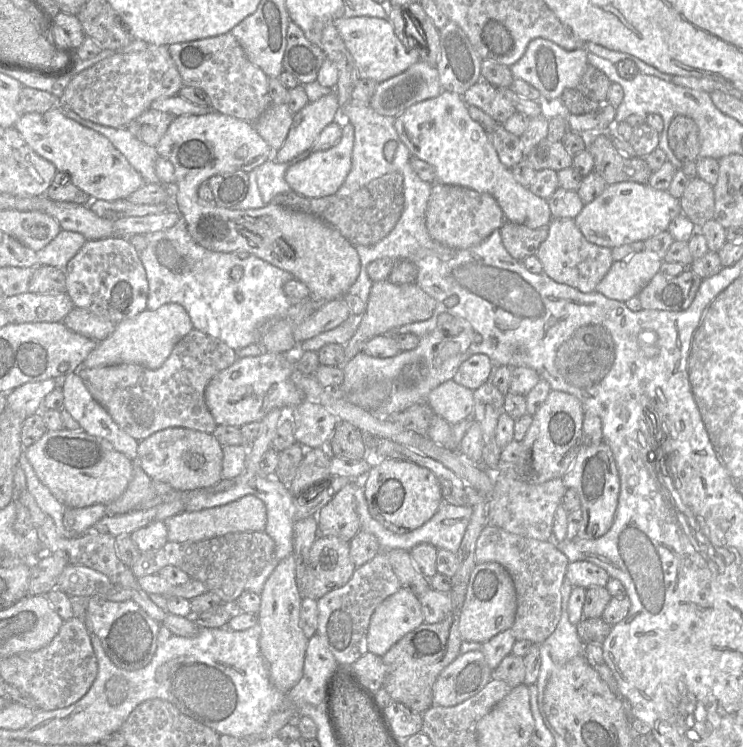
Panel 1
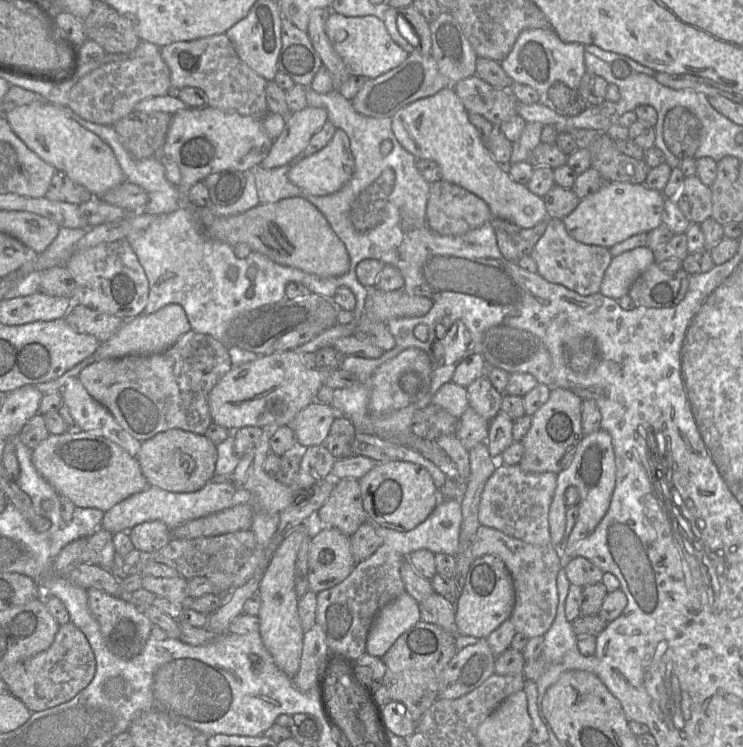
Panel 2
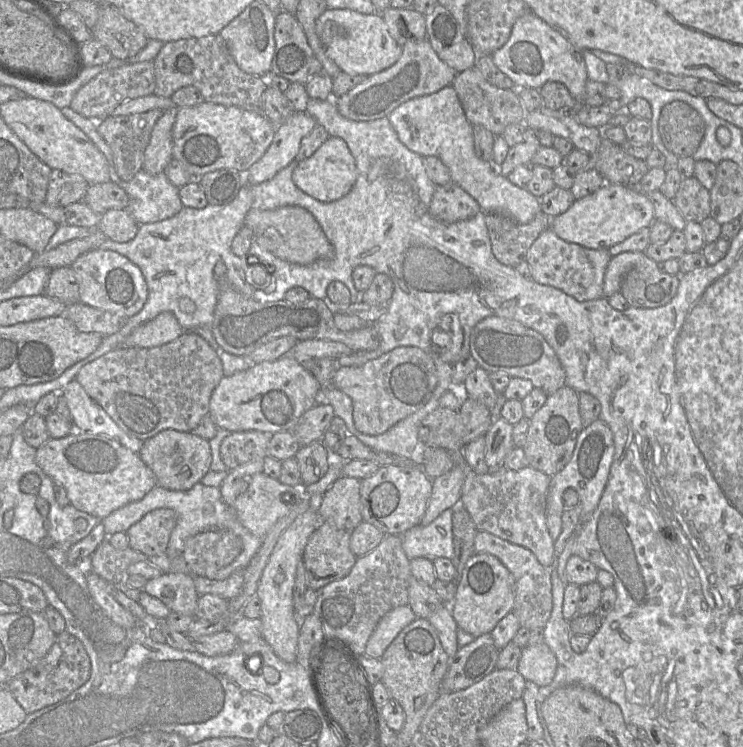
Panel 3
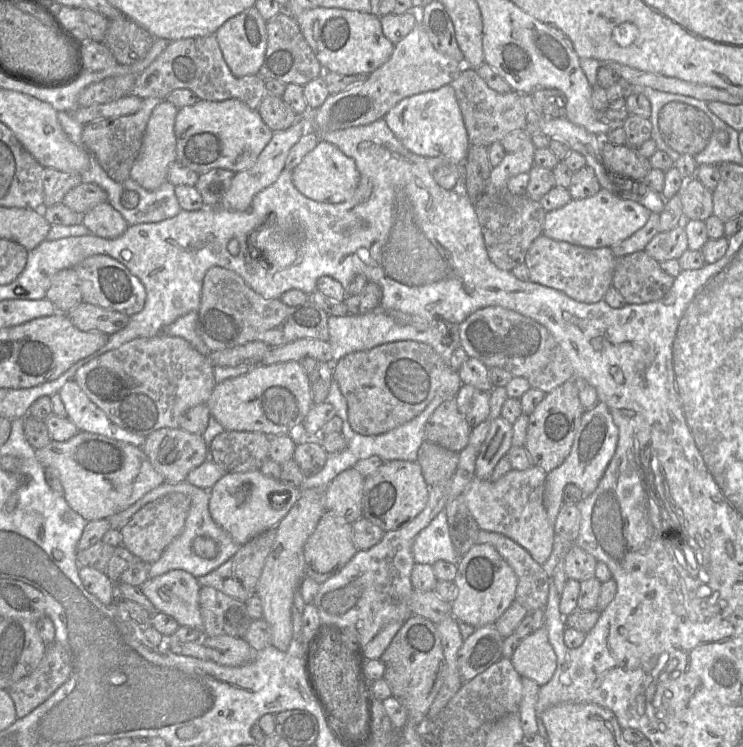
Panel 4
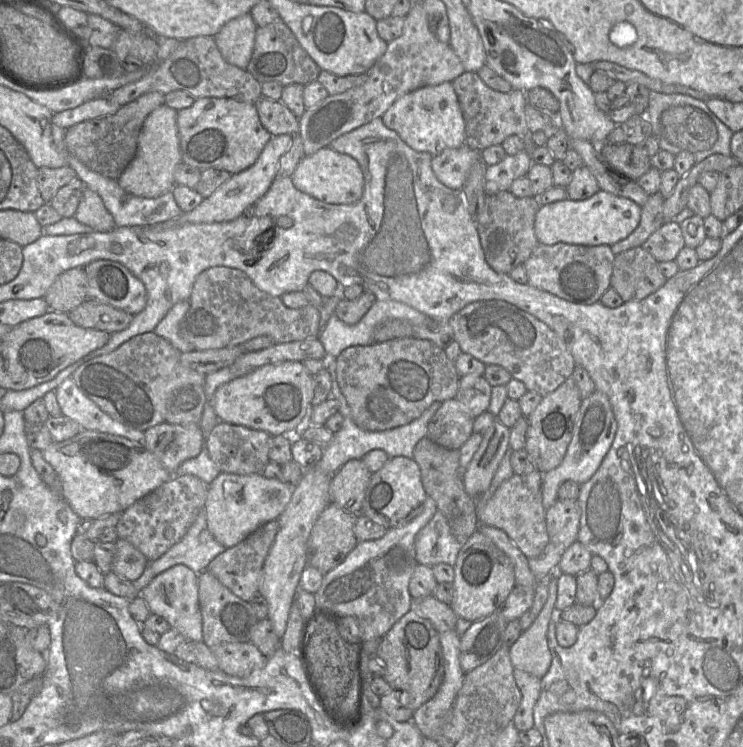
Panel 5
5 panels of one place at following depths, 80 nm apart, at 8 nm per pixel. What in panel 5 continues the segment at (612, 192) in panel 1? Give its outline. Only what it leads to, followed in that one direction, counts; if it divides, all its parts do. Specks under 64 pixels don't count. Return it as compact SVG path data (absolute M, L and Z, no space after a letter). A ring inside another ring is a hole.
M599 190L586 200L569 198L540 206L535 216L535 235L540 244L559 242L586 246L609 245L628 237L639 225L641 206L634 201Z

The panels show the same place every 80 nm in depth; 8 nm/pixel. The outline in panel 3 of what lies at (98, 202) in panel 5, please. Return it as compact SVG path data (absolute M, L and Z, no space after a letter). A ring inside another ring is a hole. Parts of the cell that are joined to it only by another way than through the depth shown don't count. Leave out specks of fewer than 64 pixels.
M110 209L101 214L98 229L116 242L128 242L137 235L140 224L126 209Z

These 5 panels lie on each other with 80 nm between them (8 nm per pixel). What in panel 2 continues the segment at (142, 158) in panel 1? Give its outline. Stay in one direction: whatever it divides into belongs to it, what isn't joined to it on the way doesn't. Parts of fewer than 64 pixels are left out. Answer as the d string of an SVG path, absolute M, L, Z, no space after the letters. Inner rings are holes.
M68 106L62 107L62 110L67 116L75 120L87 130L99 136L105 143L107 143L112 148L118 163L123 173L125 174L126 181L142 187L147 192L148 202L141 212L155 216L162 216L174 212L181 206L180 191L175 185L171 184L167 180L163 160L161 158L150 157L142 160L137 160L133 158L122 145L119 136L113 126L87 121L77 115Z

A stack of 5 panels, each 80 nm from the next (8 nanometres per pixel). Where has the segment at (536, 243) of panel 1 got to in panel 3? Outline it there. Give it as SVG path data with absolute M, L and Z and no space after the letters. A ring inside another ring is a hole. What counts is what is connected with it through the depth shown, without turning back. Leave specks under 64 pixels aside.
M542 211L527 224L500 214L485 213L493 255L500 263L515 268L526 261L531 245L550 227L550 221L551 218Z

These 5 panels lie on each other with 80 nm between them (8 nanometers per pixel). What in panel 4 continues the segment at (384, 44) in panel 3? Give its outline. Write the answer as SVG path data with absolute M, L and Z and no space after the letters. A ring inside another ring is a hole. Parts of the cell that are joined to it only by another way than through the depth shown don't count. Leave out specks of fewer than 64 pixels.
M319 6L295 15L295 19L323 71L370 74L383 65L394 50L395 44L383 34L380 17L372 13Z

